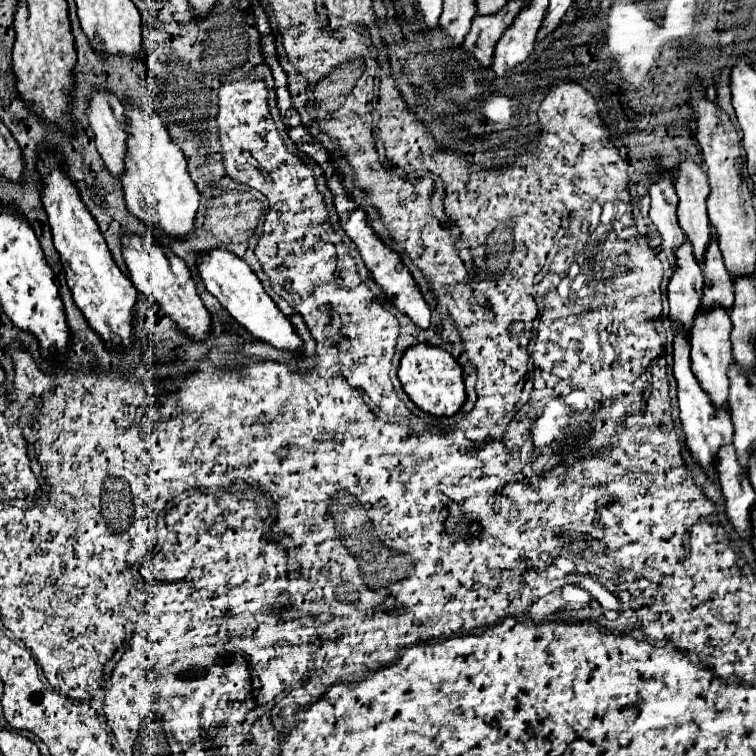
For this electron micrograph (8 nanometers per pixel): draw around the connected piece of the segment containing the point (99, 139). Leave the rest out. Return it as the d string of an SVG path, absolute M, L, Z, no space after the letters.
M95 92L87 116L107 170L113 178L121 180L127 156L127 118L123 104L111 92Z

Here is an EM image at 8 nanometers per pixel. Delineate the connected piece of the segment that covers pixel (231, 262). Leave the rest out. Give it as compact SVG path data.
M213 250L211 254L199 258L199 272L203 278L205 288L221 302L221 306L241 324L253 338L265 342L267 346L275 350L285 350L285 352L301 352L303 350L303 340L295 332L293 324L289 318L275 306L271 296L265 292L261 286L259 278L253 274L253 270L235 254L223 252L223 250Z

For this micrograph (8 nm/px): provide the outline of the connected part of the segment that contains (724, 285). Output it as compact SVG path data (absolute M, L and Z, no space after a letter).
M711 240L703 264L703 274L705 274L705 286L703 286L703 302L701 308L703 312L711 310L711 306L723 306L727 312L731 312L735 294L733 294L733 280L725 270L723 258L719 254L717 242Z

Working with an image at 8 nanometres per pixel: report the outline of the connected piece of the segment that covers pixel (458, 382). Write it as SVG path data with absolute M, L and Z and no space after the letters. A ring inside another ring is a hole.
M417 344L417 346L409 348L401 358L399 380L401 380L407 396L415 402L415 406L431 416L439 416L439 418L453 416L465 404L463 370L457 364L457 360L441 348L435 348L429 344Z

